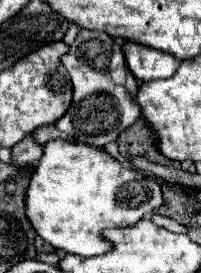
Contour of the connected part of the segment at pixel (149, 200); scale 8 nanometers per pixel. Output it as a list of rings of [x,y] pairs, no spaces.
[[[51,140],[43,146],[43,156],[25,194],[25,212],[35,232],[55,250],[79,256],[107,252],[111,244],[101,238],[101,230],[131,226],[161,204],[163,194],[157,178],[145,178],[121,166],[105,150],[67,140]]]

